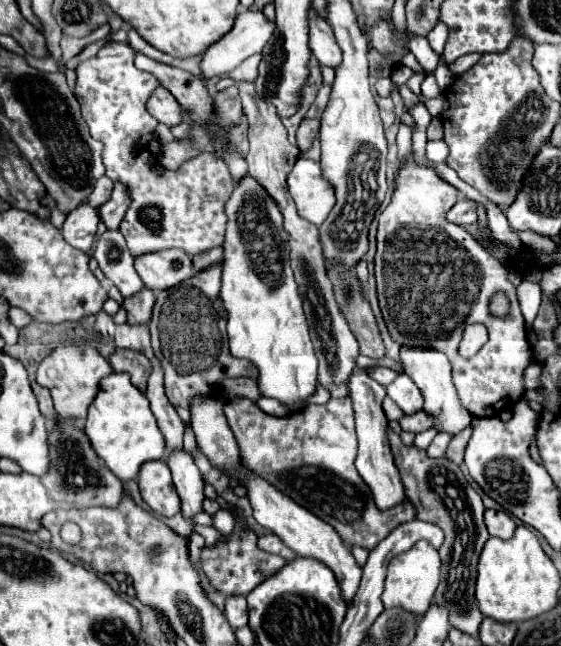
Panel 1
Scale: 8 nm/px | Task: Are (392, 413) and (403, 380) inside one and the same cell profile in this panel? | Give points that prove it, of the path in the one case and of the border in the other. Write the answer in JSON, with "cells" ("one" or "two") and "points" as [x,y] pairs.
{"cells":"two","points":[[388,395],[402,409],[404,415]]}

